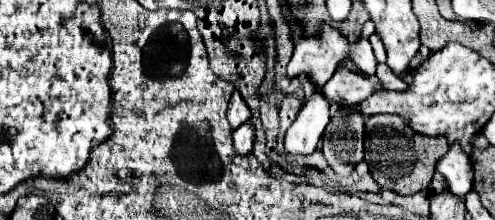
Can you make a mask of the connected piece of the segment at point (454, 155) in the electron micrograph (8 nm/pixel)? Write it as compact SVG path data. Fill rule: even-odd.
M452 143L446 151L446 155L436 163L436 171L446 179L448 191L456 197L464 197L472 189L472 161L460 147L460 143Z

